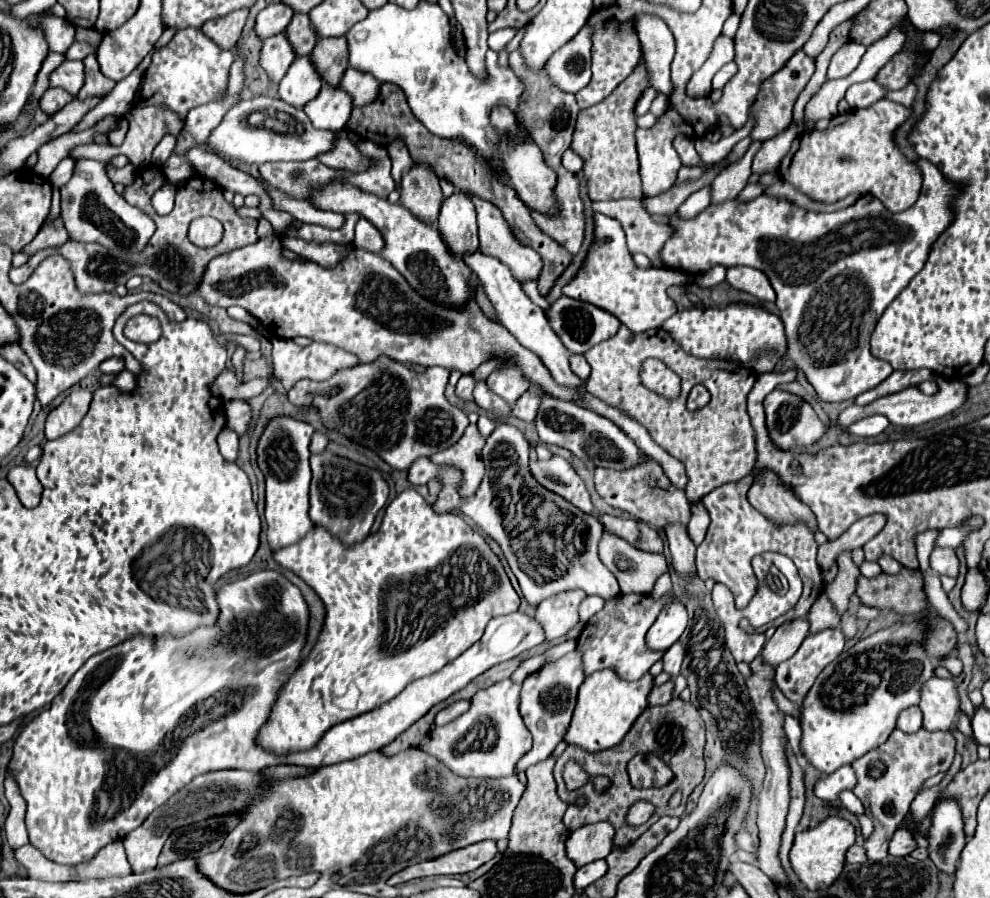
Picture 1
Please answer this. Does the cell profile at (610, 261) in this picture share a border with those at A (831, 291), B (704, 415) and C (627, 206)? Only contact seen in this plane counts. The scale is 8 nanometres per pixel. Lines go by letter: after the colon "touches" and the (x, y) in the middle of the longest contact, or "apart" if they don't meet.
A: touches (678, 269)
B: touches (631, 329)
C: touches (621, 225)

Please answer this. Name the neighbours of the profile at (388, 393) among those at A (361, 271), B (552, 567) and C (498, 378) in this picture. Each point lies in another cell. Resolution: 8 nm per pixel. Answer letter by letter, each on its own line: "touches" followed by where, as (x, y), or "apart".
A: touches (388, 356)
B: touches (415, 460)
C: apart

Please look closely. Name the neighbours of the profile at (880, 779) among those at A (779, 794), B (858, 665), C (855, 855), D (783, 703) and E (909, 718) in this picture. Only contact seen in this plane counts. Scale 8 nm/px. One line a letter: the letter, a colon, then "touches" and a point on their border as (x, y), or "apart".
A: apart
B: touches (874, 747)
C: touches (865, 853)
D: apart
E: touches (908, 732)

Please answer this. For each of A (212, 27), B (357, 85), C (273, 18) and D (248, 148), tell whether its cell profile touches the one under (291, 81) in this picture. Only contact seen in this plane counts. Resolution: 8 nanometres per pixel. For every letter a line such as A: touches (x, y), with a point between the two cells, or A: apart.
A: apart
B: apart
C: apart
D: touches (289, 103)

